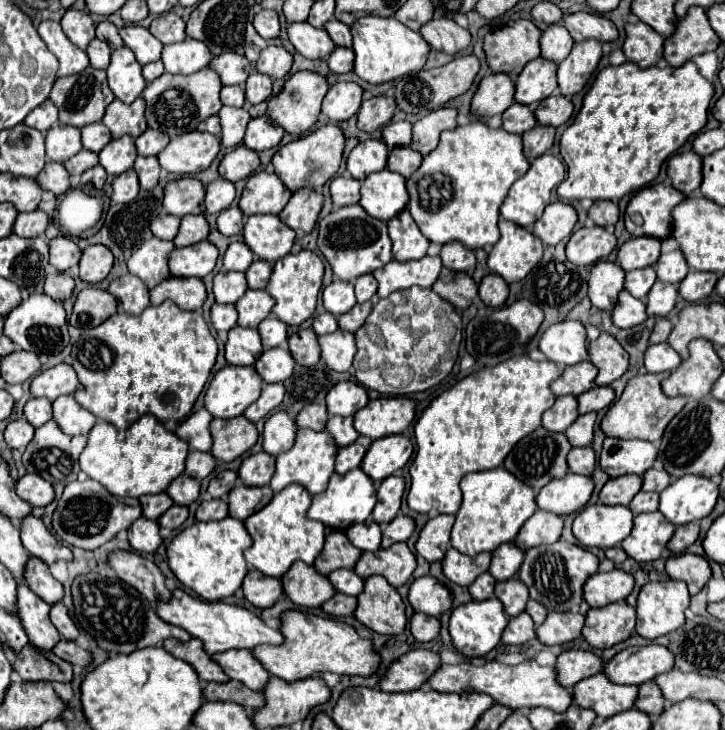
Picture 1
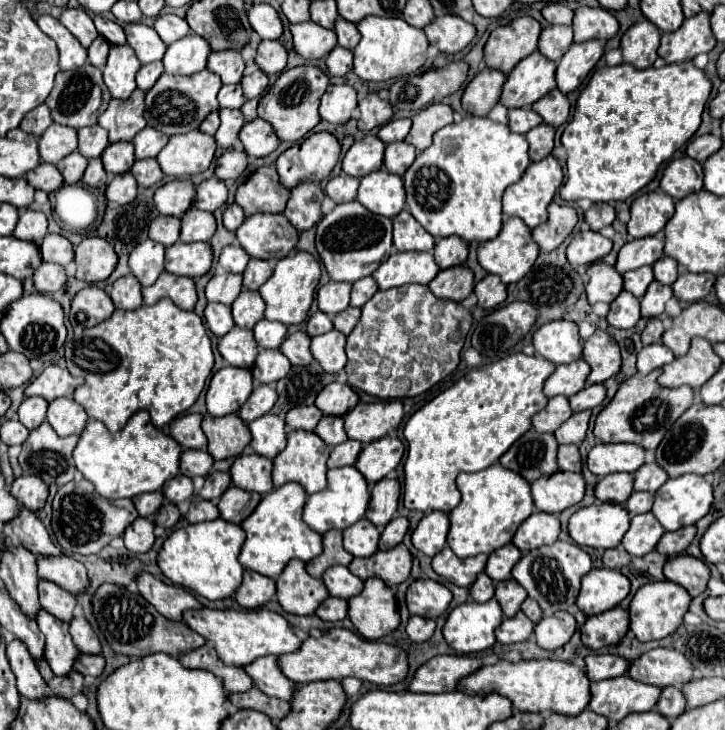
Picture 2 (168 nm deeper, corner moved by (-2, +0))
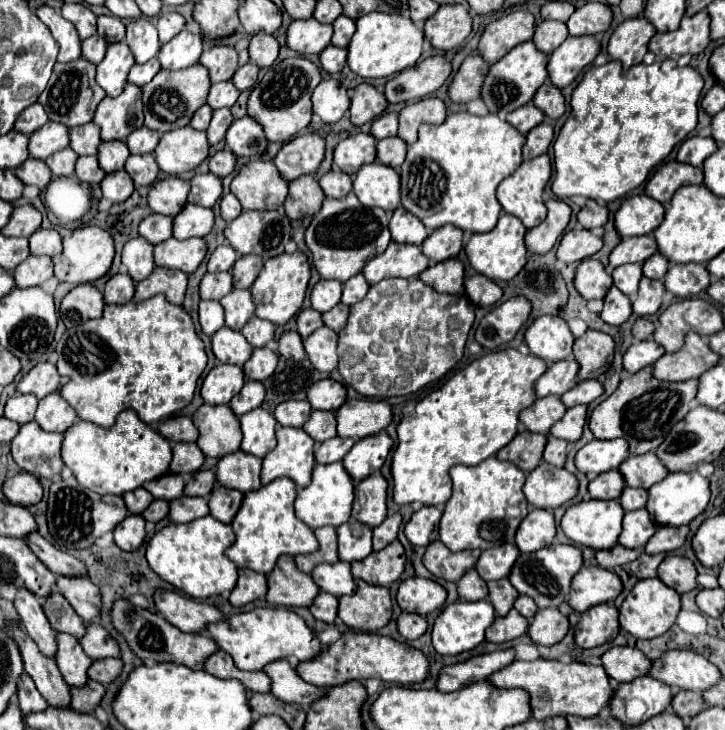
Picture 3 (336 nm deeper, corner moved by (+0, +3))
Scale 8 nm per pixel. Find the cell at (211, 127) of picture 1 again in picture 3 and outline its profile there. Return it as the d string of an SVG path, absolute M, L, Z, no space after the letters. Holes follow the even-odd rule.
M204 104L194 112L194 116L190 120L190 126L194 130L206 130L208 124L210 124L210 118L212 118L212 108L208 108L208 104Z

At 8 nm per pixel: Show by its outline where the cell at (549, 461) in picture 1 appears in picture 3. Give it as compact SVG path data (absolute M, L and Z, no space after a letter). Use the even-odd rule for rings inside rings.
M520 430L518 436L506 444L496 456L500 460L508 460L516 464L520 470L526 474L536 468L542 462L542 452L546 446L546 436L544 434L532 434L528 430Z

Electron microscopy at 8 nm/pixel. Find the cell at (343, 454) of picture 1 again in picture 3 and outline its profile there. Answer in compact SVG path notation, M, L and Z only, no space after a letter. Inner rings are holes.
M340 436L330 438L330 440L326 440L326 442L320 442L320 444L316 446L316 452L314 452L316 462L318 462L318 464L340 462L340 460L348 454L348 450L350 450L352 446L354 446L354 440L352 440L352 438L340 438Z

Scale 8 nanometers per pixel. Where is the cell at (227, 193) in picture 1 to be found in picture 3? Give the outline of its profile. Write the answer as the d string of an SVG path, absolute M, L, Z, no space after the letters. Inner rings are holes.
M212 172L196 174L190 180L190 186L192 188L190 188L190 194L188 194L188 204L198 204L198 206L212 208L222 194L222 182Z

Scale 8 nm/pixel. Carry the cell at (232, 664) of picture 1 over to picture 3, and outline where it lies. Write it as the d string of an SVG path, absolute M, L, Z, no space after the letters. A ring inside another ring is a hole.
M276 660L272 664L268 664L264 668L264 672L270 676L272 680L272 694L282 700L282 702L290 702L290 704L302 704L304 708L310 706L316 698L326 696L326 692L318 686L312 686L308 682L304 682L296 668L288 662L288 660Z

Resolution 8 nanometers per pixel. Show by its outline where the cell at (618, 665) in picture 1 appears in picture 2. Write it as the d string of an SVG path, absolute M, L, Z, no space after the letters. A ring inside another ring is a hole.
M650 649L630 661L628 677L656 687L680 687L692 679L692 663L676 649Z

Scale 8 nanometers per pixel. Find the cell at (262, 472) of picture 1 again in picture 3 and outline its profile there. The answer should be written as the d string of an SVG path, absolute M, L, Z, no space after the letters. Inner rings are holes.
M238 450L218 460L216 472L214 472L216 482L220 482L226 488L240 490L240 492L258 490L262 486L260 484L260 466L262 466L260 458Z

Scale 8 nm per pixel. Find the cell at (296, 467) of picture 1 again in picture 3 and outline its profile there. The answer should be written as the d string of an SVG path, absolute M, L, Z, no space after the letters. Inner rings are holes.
M276 428L278 444L272 452L268 452L262 460L260 480L268 484L276 478L290 478L296 486L304 488L310 484L312 468L314 468L314 440L302 428Z

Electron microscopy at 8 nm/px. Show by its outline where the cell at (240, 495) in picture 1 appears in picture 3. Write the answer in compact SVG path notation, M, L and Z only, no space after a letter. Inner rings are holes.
M218 486L212 490L210 498L208 498L208 508L210 508L210 514L224 522L224 524L230 524L232 518L236 516L240 504L242 504L242 492L238 490L230 490L230 488L224 488L224 486Z

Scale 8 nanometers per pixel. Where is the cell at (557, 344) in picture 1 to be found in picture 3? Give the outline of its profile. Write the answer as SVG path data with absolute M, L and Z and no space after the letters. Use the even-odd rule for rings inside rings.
M540 316L526 328L526 344L530 354L546 360L548 364L570 358L574 336L568 322L560 316Z

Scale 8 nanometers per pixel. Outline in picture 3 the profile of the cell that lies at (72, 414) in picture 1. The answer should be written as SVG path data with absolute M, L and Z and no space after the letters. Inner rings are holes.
M54 392L38 402L34 420L46 432L64 432L72 426L72 422L76 422L76 418L74 408L58 392Z

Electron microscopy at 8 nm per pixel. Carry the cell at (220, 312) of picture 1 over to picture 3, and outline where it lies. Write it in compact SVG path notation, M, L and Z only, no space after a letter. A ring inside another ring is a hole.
M200 302L198 306L200 328L206 336L212 336L216 330L224 326L224 308L220 302Z

